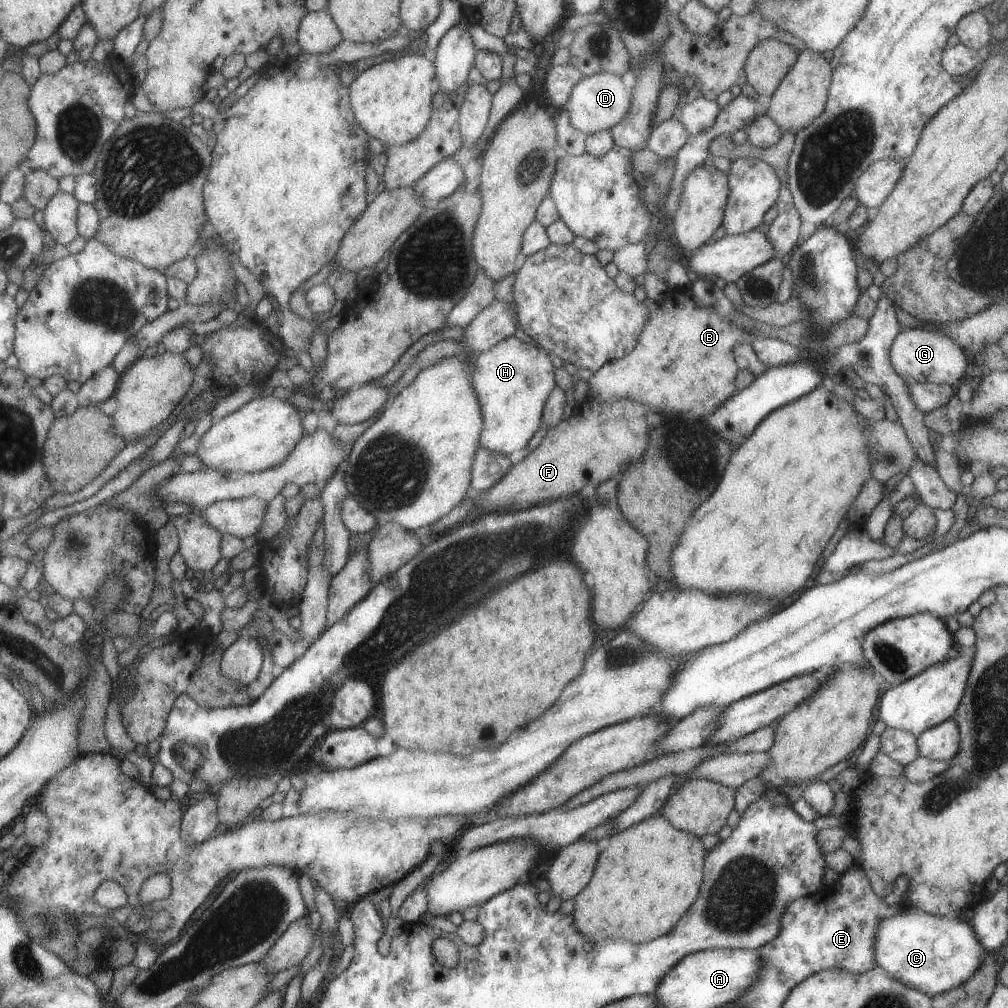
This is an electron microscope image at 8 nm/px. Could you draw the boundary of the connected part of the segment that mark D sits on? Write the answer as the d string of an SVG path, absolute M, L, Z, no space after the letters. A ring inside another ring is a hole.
M595 73L583 77L569 93L565 104L568 110L568 121L575 132L584 135L599 131L609 131L612 126L623 120L630 107L630 91L625 88L621 77L613 73Z

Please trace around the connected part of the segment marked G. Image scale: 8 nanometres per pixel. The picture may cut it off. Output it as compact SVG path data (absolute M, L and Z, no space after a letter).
M901 328L889 347L889 360L895 372L906 382L950 384L955 388L965 378L965 352L952 340L935 331L919 328Z

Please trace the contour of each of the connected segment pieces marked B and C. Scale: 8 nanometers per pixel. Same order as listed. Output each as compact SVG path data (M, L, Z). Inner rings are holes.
M667 287L662 299L652 302L646 323L639 333L634 349L620 359L605 363L588 380L587 400L603 406L618 398L630 398L644 404L649 410L687 411L701 418L715 410L726 398L735 394L734 380L738 371L733 350L741 343L751 345L756 339L735 321L721 316L713 307L700 305L691 296L689 287Z
M909 908L904 913L881 920L875 937L876 966L886 970L887 974L904 985L916 988L919 992L924 992L930 997L965 984L981 966L986 952L989 952L975 936L972 926L956 916L951 916L951 919L948 919L948 917Z

